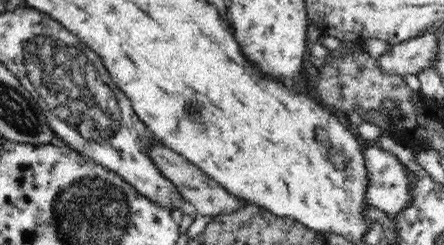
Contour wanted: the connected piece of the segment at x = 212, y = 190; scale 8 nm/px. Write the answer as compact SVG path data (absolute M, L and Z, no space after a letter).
M160 142L150 144L148 153L150 153L148 157L152 157L152 161L158 167L158 171L176 185L178 192L188 202L189 208L197 214L212 218L222 213L235 212L236 209L240 209L245 205L244 201L238 200L238 197L231 195L219 182L208 176L200 167L192 164L181 154L174 152L164 144Z

